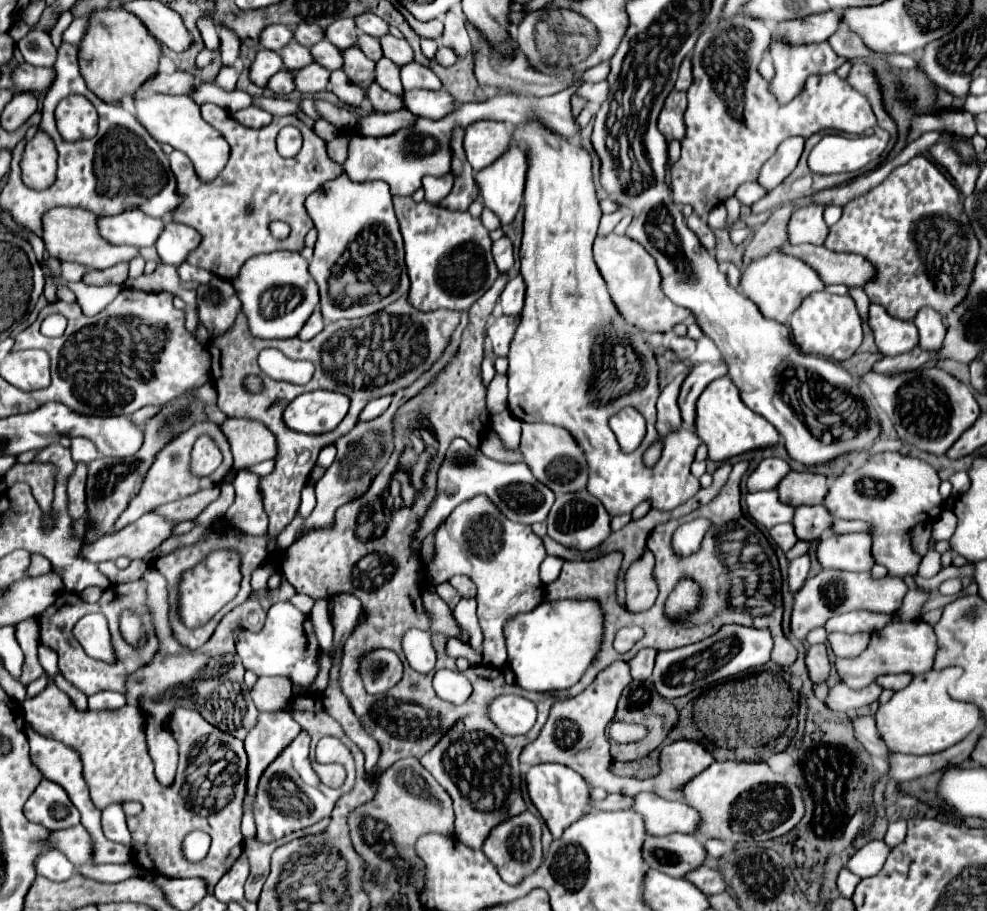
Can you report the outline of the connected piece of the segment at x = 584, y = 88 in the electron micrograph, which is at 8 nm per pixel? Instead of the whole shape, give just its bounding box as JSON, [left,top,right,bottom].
[576,80,608,104]

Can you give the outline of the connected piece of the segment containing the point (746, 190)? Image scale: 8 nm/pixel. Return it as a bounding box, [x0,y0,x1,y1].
[736,182,766,206]

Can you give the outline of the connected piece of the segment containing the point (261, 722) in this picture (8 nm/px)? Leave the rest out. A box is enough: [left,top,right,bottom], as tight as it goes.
[242,710,300,838]

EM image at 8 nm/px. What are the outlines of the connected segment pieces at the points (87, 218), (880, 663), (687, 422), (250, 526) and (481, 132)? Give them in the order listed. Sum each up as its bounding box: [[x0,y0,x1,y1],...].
[[42,208,138,270],[834,622,938,686],[678,362,728,428],[226,468,268,536],[464,120,512,172]]

